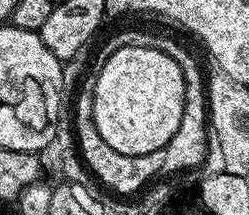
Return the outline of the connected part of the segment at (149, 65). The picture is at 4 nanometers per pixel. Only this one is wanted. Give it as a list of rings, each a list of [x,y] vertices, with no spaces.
[[[124,46],[111,54],[95,82],[95,126],[107,146],[119,150],[119,154],[138,156],[164,148],[179,130],[184,105],[183,70],[163,50]]]

